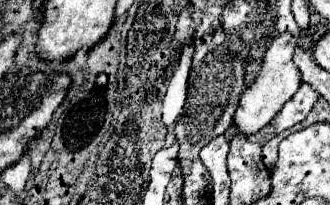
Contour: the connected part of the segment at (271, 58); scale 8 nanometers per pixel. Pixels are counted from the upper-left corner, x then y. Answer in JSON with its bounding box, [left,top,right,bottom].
[233,31,313,135]

